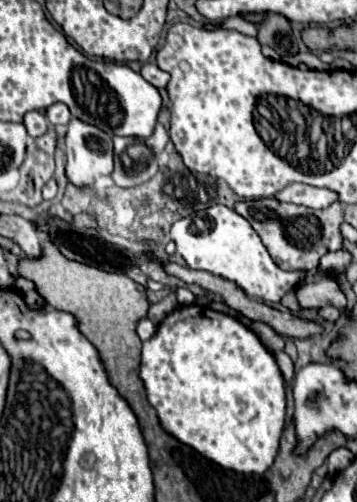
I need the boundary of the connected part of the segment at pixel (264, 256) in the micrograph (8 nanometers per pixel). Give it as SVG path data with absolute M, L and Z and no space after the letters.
M214 205L206 209L204 215L178 219L172 225L170 235L176 243L178 253L184 257L190 269L202 269L234 281L246 291L248 297L262 299L266 303L280 303L280 299L290 289L294 289L302 277L300 271L282 271L268 255L268 249L264 247L252 225L234 209L228 209L224 205Z

